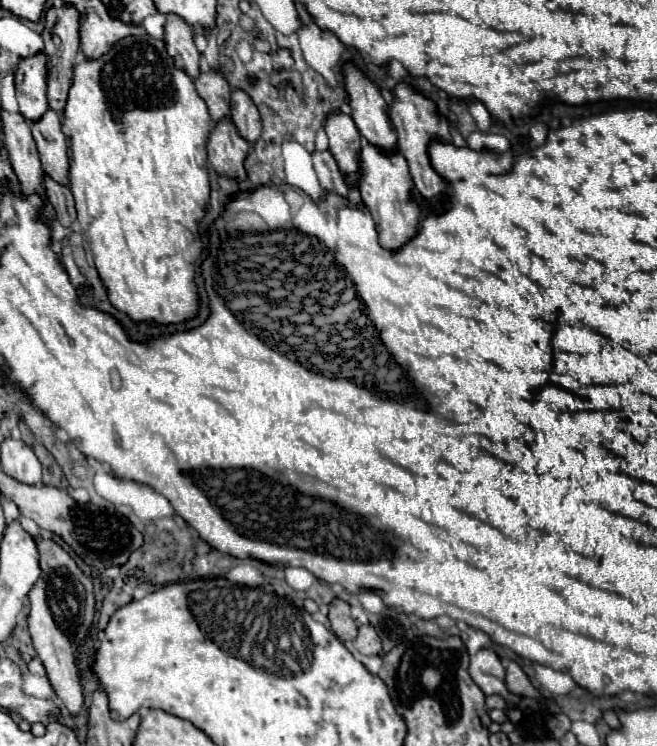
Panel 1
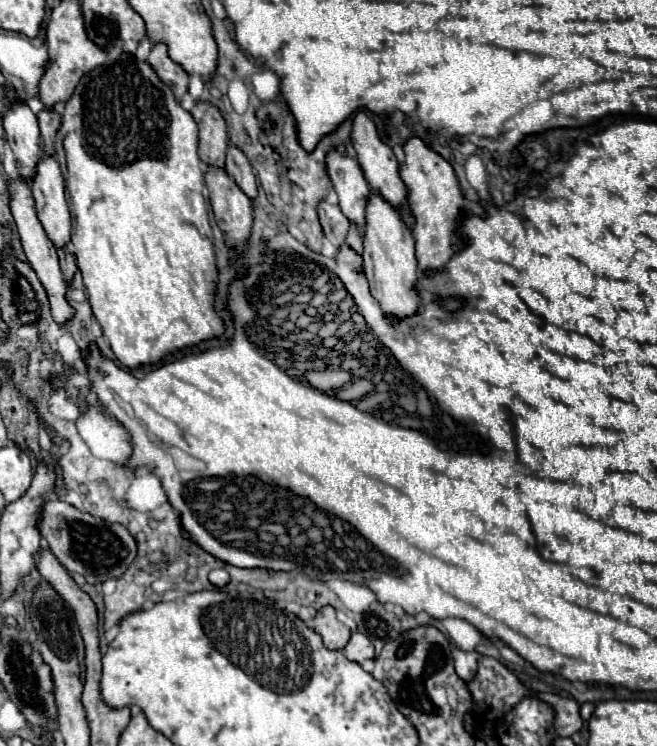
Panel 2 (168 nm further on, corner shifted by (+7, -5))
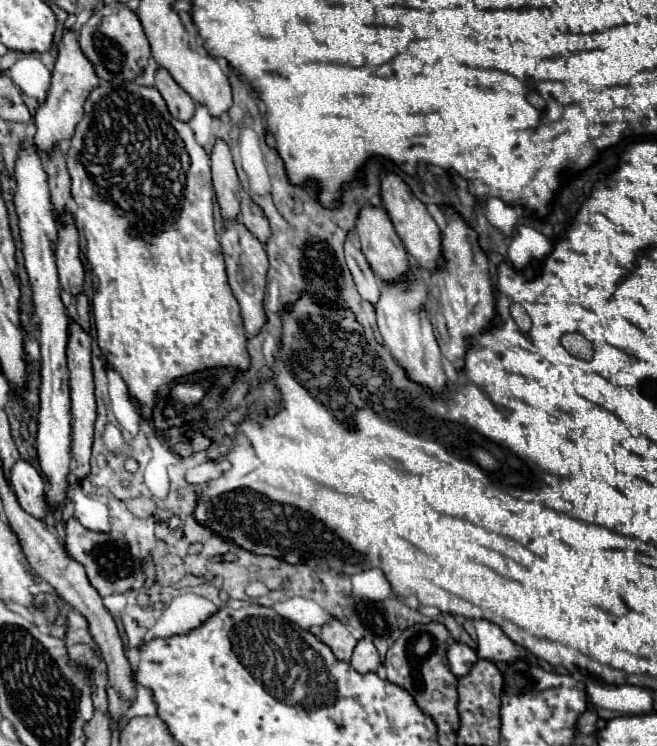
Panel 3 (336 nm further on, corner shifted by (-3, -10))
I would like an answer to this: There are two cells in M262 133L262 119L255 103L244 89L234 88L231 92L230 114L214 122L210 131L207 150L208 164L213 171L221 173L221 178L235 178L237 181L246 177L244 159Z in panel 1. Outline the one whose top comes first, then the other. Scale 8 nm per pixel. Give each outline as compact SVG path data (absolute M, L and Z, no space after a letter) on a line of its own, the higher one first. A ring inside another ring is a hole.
M234 88L231 92L230 115L239 135L254 144L262 133L262 119L255 103L244 89Z
M230 114L219 119L213 123L207 143L211 171L221 173L221 178L242 180L246 177L243 161L251 147L252 144L239 135Z

